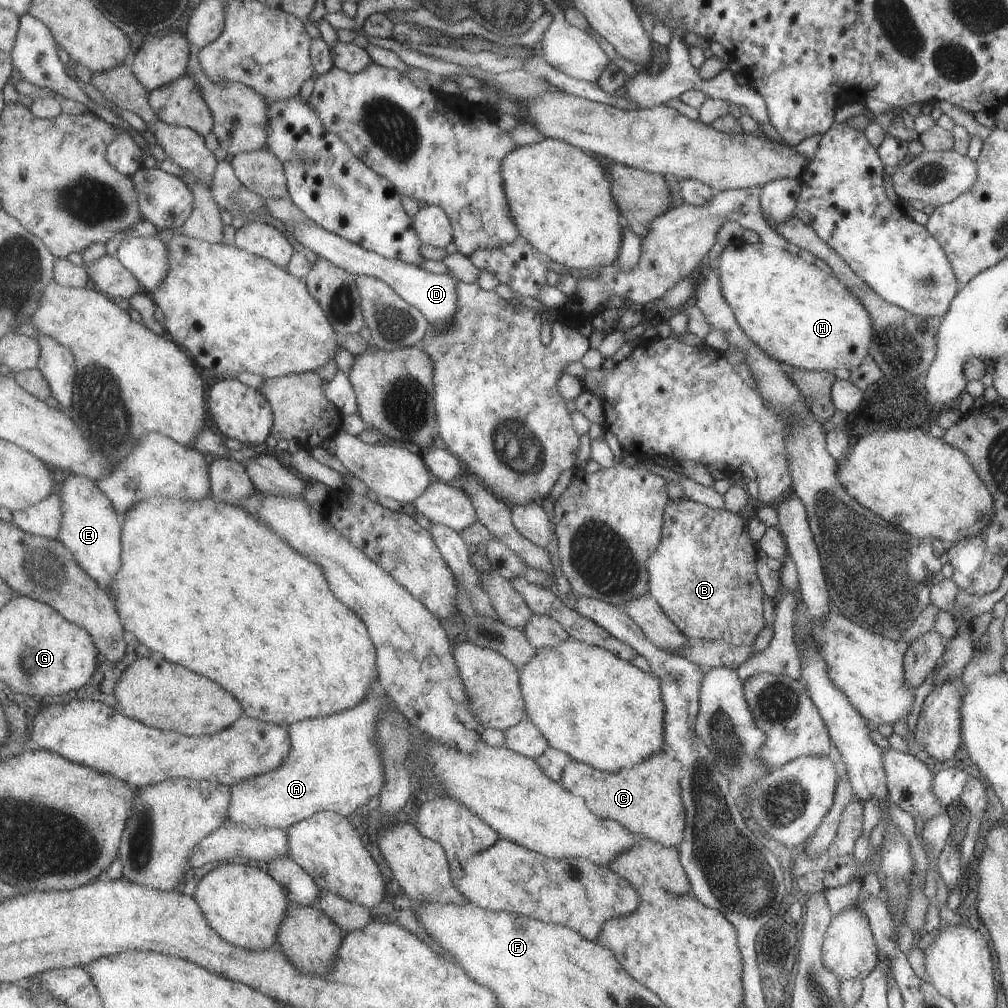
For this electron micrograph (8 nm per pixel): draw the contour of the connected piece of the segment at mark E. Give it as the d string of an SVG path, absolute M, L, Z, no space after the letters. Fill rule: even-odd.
M66 473L61 475L59 490L57 491L63 501L64 516L61 522L61 532L59 540L73 551L77 562L97 580L97 584L107 588L112 588L112 581L115 580L118 572L121 570L122 561L122 535L124 525L122 524L122 516L113 506L112 500L97 486L96 481L89 477L78 475L75 473Z

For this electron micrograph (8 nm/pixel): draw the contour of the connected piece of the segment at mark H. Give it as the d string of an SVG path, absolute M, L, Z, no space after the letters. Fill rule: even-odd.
M757 241L730 242L717 258L716 270L721 294L731 308L739 328L767 356L785 366L806 371L833 371L839 366L857 368L865 360L871 344L871 318L857 298L835 278L798 255Z

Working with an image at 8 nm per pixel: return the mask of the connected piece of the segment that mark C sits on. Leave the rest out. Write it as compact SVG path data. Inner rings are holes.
M667 750L665 752L657 752L653 756L649 755L649 760L639 762L633 765L631 770L621 770L621 772L599 772L592 766L573 759L565 766L563 772L563 780L560 782L569 792L576 793L585 799L588 808L603 819L615 820L625 828L629 828L629 832L640 834L652 841L657 841L663 846L675 846L682 841L683 828L685 826L685 809L681 802L681 788L679 788L679 770L681 765L673 754Z

